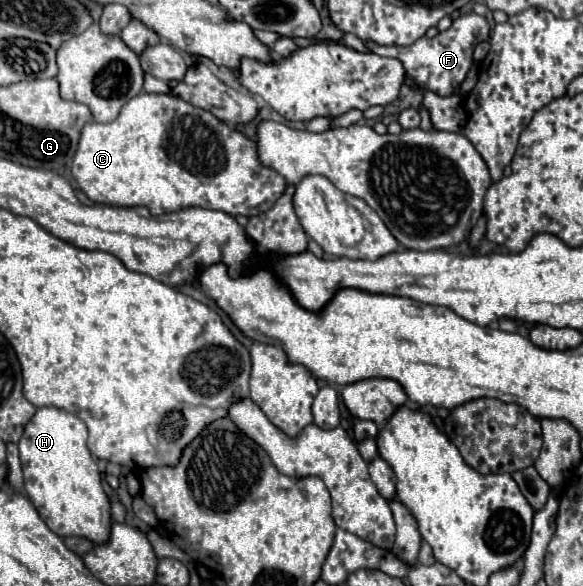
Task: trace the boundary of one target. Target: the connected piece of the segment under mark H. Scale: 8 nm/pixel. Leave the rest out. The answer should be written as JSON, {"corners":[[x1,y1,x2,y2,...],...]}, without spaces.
{"corners":[[41,407,19,439,25,491,41,519,59,537,79,535,93,543,105,543,111,531,111,505,101,485,101,473,87,449,87,425,73,413,57,407]]}

